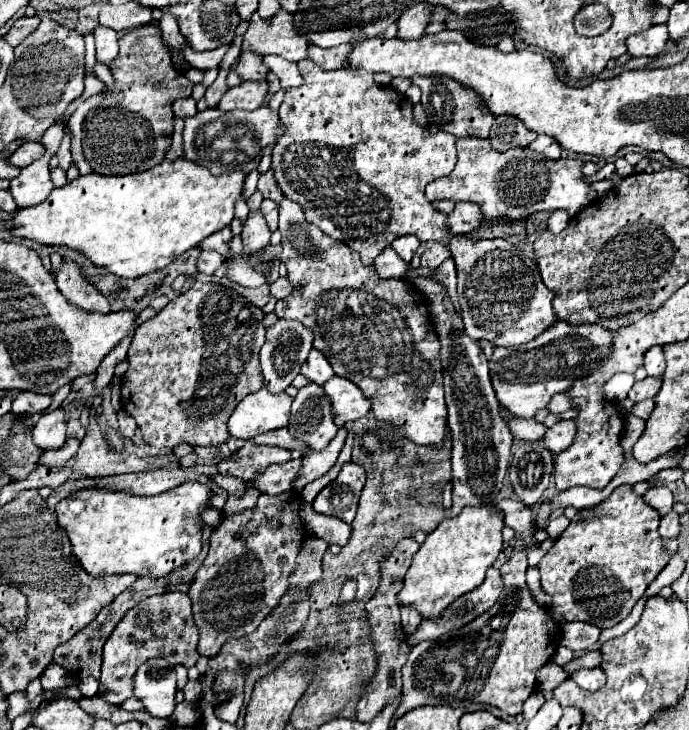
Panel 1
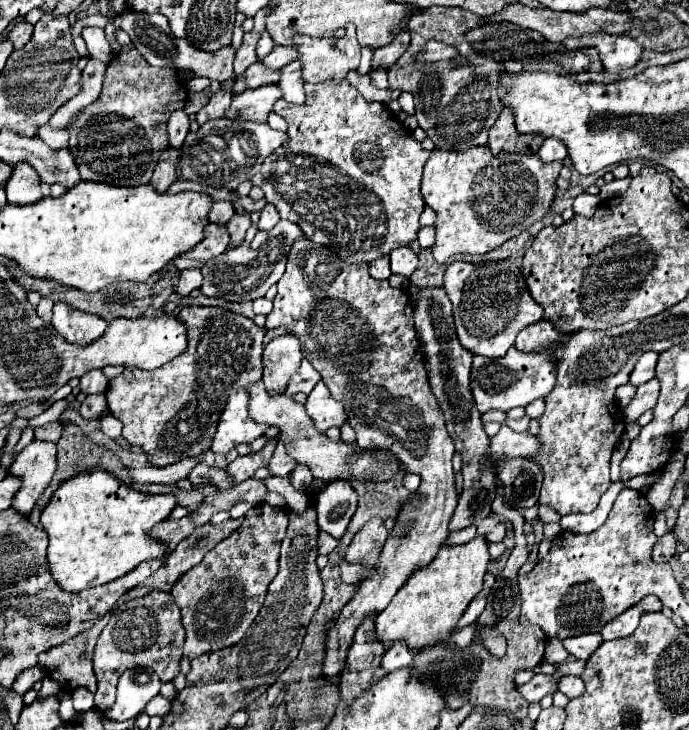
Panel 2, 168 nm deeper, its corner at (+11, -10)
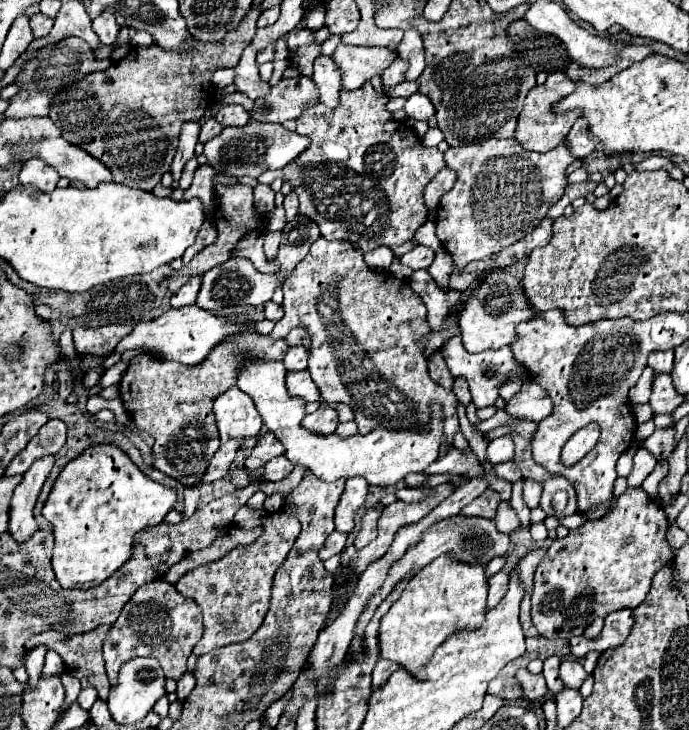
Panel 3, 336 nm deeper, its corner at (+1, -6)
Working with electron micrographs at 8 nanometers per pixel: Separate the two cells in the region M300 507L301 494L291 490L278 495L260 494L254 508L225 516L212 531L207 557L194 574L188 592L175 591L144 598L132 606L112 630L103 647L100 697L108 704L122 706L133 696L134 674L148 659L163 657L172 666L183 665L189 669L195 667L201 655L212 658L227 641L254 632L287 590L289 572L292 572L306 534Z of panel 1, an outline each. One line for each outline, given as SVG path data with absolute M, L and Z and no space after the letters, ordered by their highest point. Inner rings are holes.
M296 490L278 495L260 494L254 508L225 516L220 525L213 529L207 557L194 574L187 592L194 623L199 632L199 655L212 658L227 641L254 632L284 596L289 584L289 572L292 572L301 541L306 534L306 526L300 517L300 507L301 494Z
M175 591L144 598L121 617L105 641L98 694L108 704L122 706L133 696L134 674L148 659L163 657L172 666L195 667L201 656L197 652L198 640L199 632L187 593Z

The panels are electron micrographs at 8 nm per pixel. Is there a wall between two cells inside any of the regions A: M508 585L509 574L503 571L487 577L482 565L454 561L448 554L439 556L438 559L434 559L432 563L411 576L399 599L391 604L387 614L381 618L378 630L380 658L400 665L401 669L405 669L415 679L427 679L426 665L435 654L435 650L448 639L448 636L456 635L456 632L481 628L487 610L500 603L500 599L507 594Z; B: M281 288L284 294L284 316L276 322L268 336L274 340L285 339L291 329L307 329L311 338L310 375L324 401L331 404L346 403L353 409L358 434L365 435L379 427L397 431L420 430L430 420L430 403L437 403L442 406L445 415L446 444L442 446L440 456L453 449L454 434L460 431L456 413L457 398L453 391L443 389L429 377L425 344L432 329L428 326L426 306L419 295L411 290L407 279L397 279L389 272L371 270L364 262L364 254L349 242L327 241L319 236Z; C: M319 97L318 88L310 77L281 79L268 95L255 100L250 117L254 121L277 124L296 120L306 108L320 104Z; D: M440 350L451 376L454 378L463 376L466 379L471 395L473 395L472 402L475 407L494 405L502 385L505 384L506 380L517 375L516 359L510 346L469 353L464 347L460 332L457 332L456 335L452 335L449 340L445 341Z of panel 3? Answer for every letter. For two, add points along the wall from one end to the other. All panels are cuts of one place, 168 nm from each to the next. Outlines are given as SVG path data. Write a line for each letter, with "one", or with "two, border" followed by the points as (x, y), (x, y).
A: two, border (488, 577), (486, 580), (488, 589), (485, 601), (488, 608)
B: one
C: one
D: one

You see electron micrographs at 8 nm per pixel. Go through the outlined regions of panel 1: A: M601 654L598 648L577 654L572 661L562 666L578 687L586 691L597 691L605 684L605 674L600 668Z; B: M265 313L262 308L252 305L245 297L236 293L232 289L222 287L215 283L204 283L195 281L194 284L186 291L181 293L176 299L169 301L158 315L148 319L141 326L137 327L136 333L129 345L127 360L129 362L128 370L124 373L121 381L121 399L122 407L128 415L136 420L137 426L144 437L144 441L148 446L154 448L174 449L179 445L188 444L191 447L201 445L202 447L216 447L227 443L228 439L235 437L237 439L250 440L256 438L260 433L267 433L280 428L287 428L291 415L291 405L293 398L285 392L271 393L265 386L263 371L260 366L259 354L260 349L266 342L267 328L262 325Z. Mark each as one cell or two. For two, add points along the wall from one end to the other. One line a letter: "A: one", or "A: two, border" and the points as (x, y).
A: two, border (598, 666), (583, 667), (570, 674)
B: two, border (265, 386), (248, 394), (232, 410), (227, 419), (227, 432), (231, 436)

